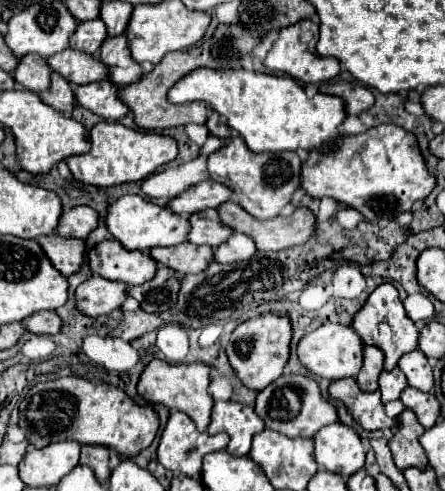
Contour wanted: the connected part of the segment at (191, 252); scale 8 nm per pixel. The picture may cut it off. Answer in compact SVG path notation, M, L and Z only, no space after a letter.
M182 242L178 246L170 248L154 248L150 250L152 258L158 264L164 264L172 270L178 270L178 274L198 274L210 266L214 260L214 248L212 246L194 246L192 242Z

